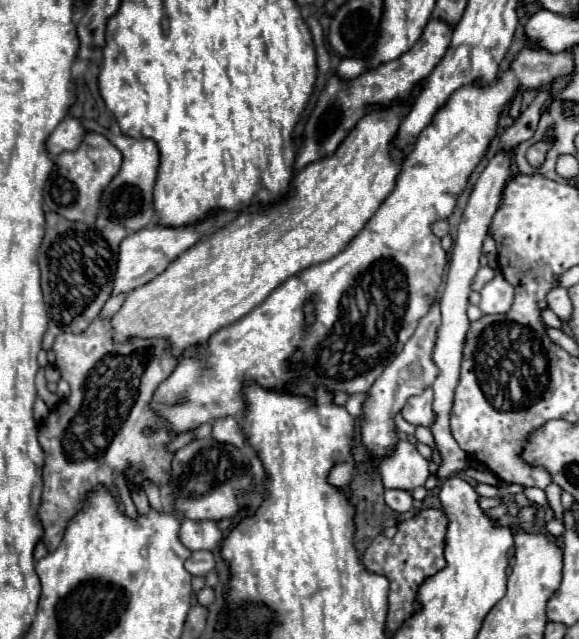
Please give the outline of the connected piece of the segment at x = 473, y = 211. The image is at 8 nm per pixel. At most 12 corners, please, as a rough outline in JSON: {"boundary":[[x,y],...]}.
{"boundary":[[498,151],[478,177],[458,225],[434,347],[436,421],[444,463],[436,477],[470,467],[450,437],[470,281],[502,191],[512,151]]}

